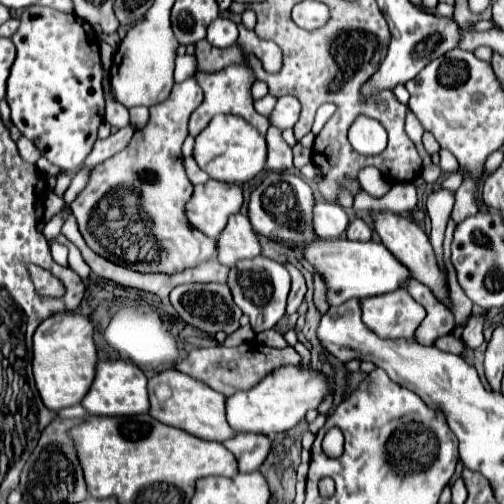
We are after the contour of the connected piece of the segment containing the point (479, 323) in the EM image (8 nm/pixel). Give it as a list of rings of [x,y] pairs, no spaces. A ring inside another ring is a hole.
[[[473,316],[469,320],[469,324],[463,330],[461,340],[463,340],[467,350],[473,350],[473,348],[481,346],[481,342],[483,342],[483,316]]]

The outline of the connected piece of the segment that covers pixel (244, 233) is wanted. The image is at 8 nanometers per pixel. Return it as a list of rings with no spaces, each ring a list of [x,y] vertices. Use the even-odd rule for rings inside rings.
[[[233,214],[217,240],[217,260],[225,266],[235,266],[239,260],[261,254],[261,244],[245,214]]]

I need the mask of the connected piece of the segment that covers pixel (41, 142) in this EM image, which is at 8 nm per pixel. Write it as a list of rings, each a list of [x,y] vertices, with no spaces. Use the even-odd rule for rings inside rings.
[[[45,6],[25,8],[19,20],[19,30],[11,38],[17,46],[17,58],[7,80],[11,120],[51,164],[75,174],[89,156],[97,140],[97,128],[105,120],[95,30],[87,22],[83,26],[75,16]]]

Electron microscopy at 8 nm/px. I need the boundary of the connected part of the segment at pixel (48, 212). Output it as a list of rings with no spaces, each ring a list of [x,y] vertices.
[[[49,192],[47,200],[45,200],[45,220],[49,220],[51,216],[55,216],[57,212],[61,212],[63,208],[65,208],[63,198],[59,198],[59,196],[55,196],[53,192]]]

